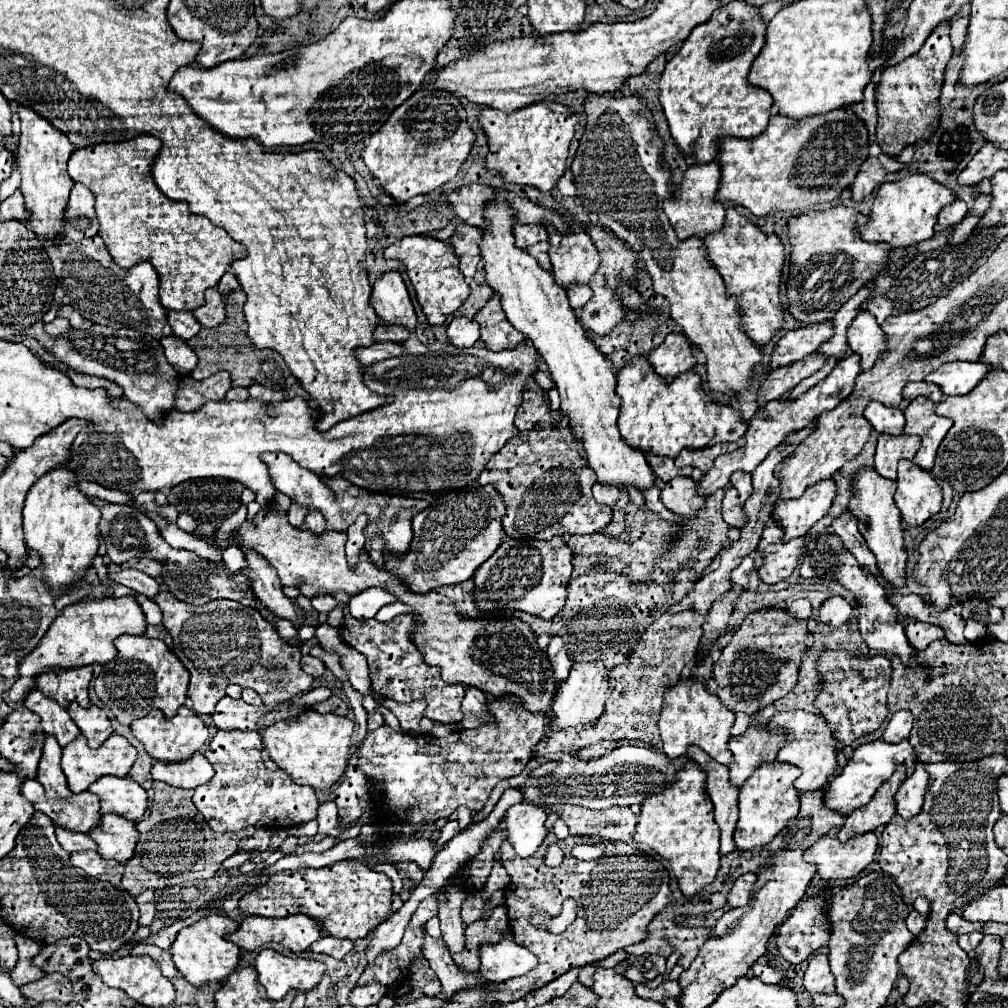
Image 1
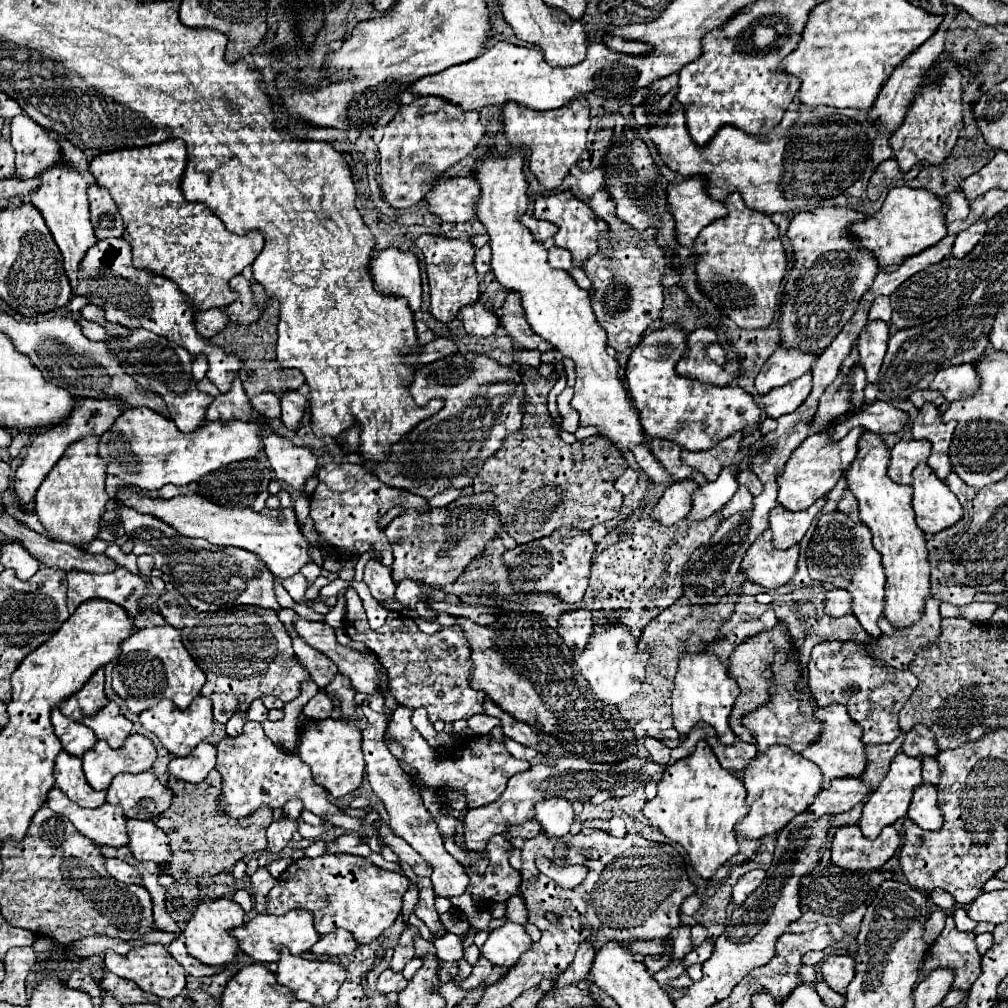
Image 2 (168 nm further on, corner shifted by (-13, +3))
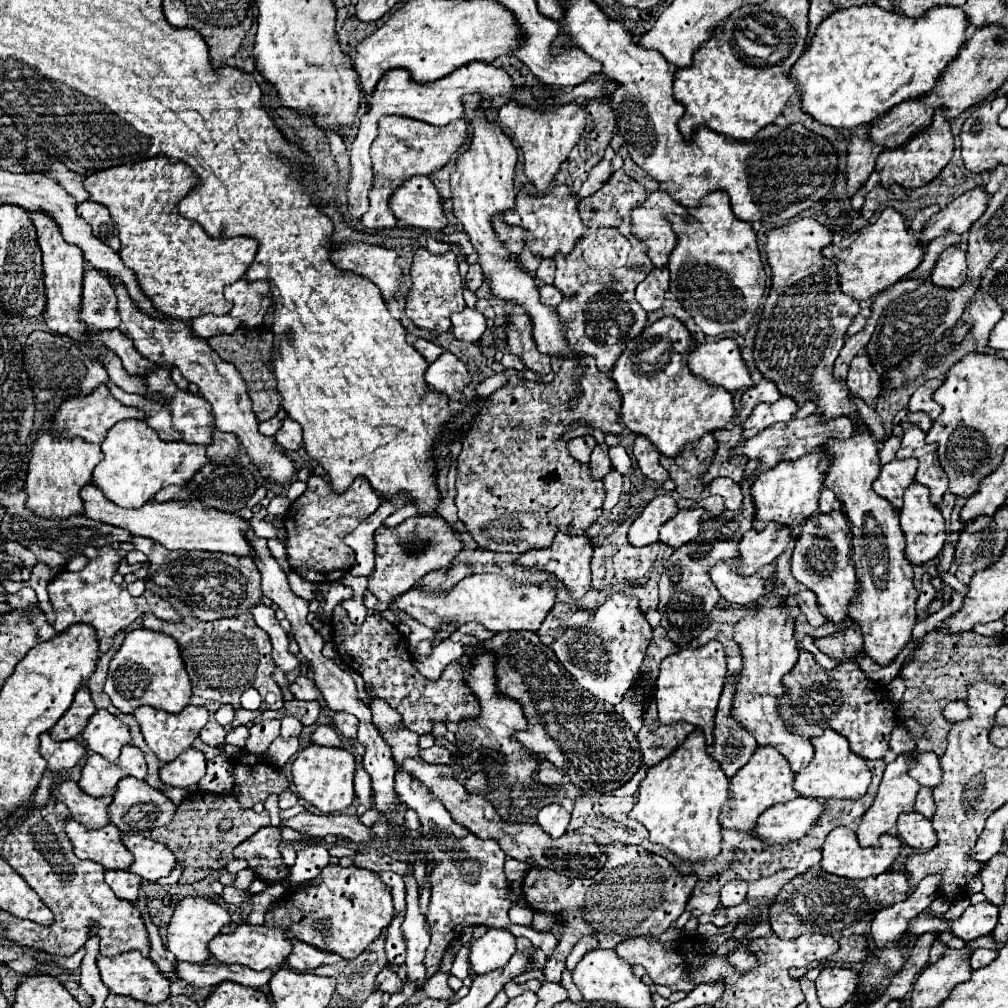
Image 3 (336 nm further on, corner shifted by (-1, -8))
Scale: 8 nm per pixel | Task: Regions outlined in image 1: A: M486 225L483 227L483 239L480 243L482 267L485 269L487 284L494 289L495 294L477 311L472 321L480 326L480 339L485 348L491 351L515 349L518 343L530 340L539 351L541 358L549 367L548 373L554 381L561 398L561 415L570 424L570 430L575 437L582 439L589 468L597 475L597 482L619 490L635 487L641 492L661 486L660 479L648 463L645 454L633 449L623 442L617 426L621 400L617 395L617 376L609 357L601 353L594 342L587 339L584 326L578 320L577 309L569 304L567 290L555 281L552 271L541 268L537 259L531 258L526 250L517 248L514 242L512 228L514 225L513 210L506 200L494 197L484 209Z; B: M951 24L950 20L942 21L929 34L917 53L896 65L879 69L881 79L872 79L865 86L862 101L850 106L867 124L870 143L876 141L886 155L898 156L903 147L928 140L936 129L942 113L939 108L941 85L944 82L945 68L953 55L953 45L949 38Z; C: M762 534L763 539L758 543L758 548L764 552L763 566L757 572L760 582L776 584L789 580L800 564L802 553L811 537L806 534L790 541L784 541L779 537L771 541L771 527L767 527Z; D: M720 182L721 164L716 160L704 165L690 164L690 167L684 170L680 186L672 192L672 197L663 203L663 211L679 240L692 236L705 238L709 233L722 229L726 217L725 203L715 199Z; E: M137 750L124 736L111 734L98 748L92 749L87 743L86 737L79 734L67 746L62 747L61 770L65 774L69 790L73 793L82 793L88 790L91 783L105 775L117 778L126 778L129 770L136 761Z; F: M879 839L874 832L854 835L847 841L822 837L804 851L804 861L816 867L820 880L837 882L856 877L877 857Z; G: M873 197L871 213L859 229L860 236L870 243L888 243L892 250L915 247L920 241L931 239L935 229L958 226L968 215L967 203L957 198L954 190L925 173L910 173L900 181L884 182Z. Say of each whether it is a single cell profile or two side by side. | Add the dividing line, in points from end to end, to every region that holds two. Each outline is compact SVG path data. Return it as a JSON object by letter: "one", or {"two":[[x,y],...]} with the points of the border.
{"A":{"two":[[495,293],[499,295],[502,311],[506,318],[527,339]]},"B":{"two":[[876,81],[874,86],[874,100],[877,109],[876,140]]},"C":"one","D":"one","E":"one","F":"one","G":{"two":[[958,198],[946,204],[939,211],[935,224],[937,228]]}}

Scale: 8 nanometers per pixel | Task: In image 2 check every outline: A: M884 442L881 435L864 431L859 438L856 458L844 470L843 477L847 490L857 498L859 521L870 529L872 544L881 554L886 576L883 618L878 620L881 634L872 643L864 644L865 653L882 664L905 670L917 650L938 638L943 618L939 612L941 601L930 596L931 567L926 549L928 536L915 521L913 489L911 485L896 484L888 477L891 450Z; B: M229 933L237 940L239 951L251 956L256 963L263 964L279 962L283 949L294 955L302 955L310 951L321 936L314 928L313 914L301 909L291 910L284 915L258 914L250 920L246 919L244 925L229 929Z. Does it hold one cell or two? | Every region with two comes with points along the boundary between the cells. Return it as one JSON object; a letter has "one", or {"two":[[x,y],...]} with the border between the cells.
{"A":{"two":[[929,594],[924,603],[922,616],[906,628],[894,628],[883,617]]},"B":"one"}

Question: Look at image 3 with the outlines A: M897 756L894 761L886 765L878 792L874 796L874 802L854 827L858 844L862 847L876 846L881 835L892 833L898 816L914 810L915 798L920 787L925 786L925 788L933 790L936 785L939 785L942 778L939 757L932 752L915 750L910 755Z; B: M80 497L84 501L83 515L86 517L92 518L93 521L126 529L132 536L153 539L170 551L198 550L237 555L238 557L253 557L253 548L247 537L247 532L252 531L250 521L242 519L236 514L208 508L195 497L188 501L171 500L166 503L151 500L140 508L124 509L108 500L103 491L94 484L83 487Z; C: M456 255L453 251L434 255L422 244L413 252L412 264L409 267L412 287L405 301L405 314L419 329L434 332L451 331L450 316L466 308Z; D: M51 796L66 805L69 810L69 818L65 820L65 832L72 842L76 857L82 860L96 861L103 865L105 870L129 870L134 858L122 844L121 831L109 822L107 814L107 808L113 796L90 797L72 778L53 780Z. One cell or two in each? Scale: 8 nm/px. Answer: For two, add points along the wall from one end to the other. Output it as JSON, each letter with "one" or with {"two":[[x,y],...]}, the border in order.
{"A":{"two":[[910,755],[911,765],[907,772],[921,785]]},"B":"one","C":"one","D":{"two":[[69,818],[90,828],[98,828],[108,823]]}}

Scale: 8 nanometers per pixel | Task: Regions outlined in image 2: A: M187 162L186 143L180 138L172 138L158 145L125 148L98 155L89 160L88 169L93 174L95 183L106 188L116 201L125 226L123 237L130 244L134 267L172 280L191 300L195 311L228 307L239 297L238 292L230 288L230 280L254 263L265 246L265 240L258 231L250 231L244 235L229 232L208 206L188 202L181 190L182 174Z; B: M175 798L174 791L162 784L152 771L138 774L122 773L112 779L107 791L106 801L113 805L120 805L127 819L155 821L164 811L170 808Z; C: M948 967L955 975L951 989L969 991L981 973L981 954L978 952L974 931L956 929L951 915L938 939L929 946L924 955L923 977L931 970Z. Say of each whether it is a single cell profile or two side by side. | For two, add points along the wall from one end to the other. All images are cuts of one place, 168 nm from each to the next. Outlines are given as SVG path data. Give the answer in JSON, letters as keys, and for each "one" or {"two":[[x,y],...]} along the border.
{"A":"one","B":"one","C":"one"}

